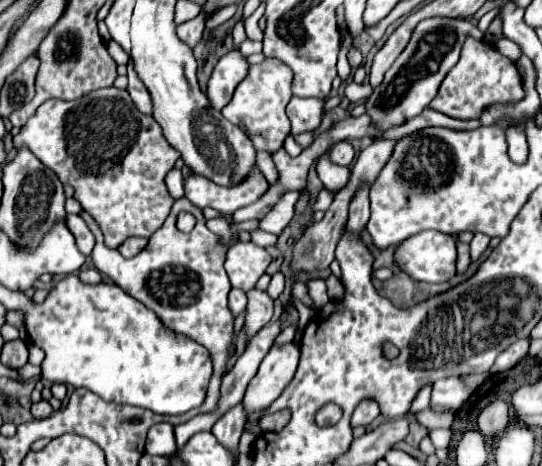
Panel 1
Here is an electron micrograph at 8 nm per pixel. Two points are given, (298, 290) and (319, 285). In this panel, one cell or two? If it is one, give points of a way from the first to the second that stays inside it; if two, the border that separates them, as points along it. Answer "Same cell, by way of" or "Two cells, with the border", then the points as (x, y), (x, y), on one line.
Two cells, with the border (307, 285), (308, 294), (311, 296), (311, 299), (313, 300), (313, 303), (315, 304), (315, 307), (317, 309)

